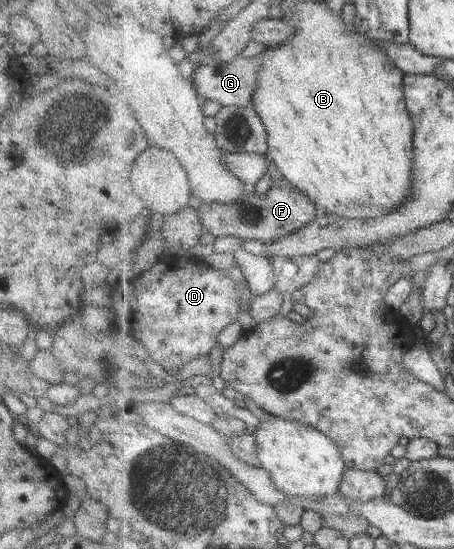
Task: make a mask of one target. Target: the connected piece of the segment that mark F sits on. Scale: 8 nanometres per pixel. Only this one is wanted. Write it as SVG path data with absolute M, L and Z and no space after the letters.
M288 182L272 184L266 195L260 196L253 186L244 188L244 199L234 203L210 203L201 200L197 209L204 230L216 236L237 237L240 240L259 240L264 244L288 237L302 226L313 222L320 208L305 193Z

